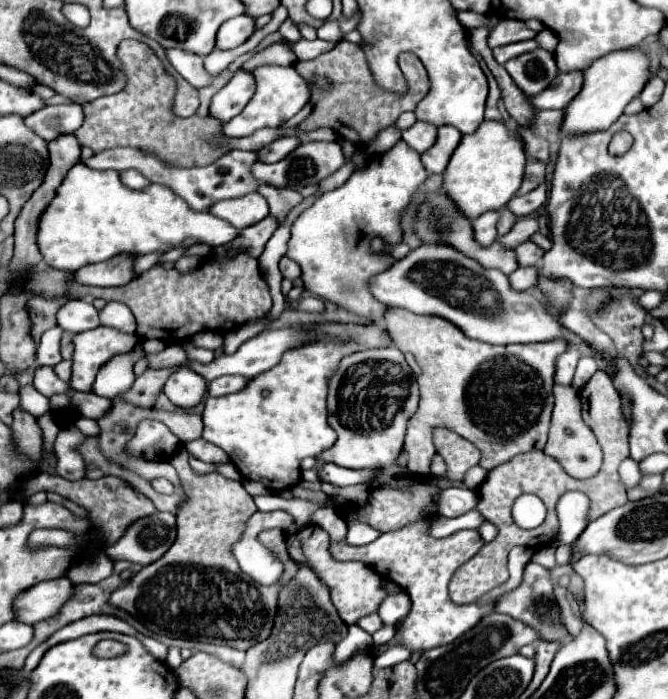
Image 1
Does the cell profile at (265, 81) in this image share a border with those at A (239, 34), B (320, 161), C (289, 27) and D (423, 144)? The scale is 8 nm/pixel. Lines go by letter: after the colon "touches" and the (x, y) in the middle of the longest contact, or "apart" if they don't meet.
A: apart
B: apart
C: apart
D: apart

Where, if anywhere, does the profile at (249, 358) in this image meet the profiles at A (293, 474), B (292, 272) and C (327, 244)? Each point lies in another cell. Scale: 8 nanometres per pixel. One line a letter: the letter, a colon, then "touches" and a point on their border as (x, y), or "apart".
A: touches (287, 350)
B: apart
C: apart

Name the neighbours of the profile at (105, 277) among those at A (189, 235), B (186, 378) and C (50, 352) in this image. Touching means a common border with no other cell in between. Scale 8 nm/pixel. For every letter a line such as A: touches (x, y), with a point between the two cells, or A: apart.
A: touches (105, 260)
B: apart
C: apart

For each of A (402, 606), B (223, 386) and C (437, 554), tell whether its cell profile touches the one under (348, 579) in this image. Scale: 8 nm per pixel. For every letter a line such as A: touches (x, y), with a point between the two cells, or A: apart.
A: touches (382, 601)
B: apart
C: touches (381, 574)

